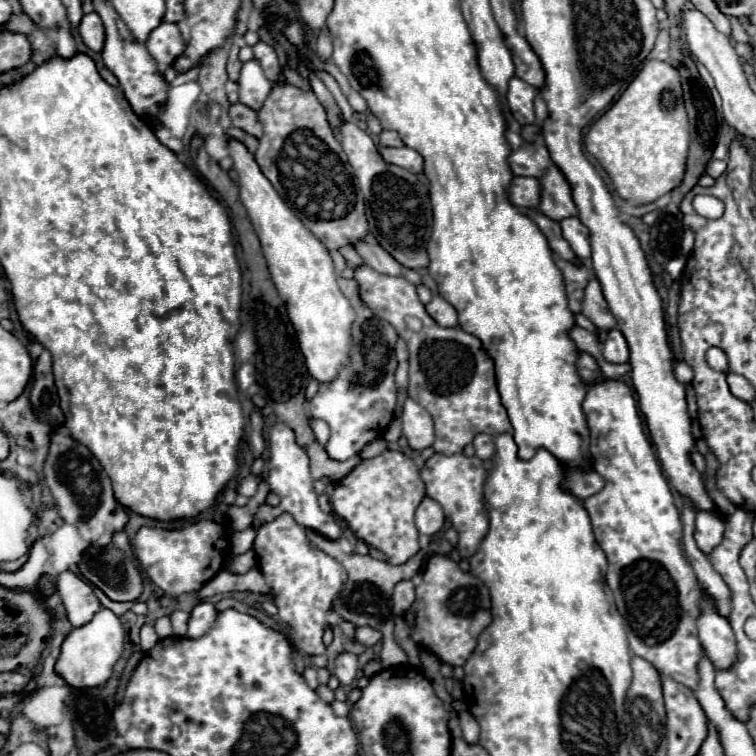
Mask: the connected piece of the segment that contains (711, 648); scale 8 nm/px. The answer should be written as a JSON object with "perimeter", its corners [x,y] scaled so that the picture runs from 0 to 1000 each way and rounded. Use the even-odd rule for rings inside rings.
{"perimeter":[[[929,780],[926,815],[921,817],[923,841],[931,862],[947,881],[947,886],[966,884],[974,873],[974,847],[963,817],[950,812],[944,791]]]}

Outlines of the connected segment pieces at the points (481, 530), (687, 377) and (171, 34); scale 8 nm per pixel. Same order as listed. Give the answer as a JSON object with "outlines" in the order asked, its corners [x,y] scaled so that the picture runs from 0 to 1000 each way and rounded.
{"outlines":[[[[574,601],[561,619],[556,622],[558,638],[563,640],[563,656],[569,656],[571,661],[577,661],[585,675],[587,683],[598,690],[598,696],[603,698],[603,704],[608,706],[608,717],[603,722],[606,733],[611,738],[622,738],[635,714],[643,709],[646,704],[646,680],[640,672],[640,635],[643,635],[643,622],[638,616],[638,608],[619,606],[614,601]]],[[[897,479],[894,487],[892,487],[892,497],[894,497],[894,503],[897,503],[899,508],[913,508],[918,492],[913,489],[913,484],[910,484],[907,479]]],[[[214,29],[193,53],[193,66],[206,79],[212,95],[217,95],[220,90],[228,90],[235,74],[241,74],[243,63],[246,58],[243,58],[235,32]]]]}

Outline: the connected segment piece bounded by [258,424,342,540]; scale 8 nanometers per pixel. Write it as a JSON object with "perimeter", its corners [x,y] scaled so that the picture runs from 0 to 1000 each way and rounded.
{"perimeter":[[[362,561],[354,571],[354,632],[352,638],[357,640],[357,651],[362,651],[370,664],[365,669],[360,667],[347,667],[341,672],[341,685],[344,690],[357,690],[362,685],[368,685],[373,677],[386,680],[386,685],[402,696],[402,698],[413,698],[421,706],[444,714],[450,712],[452,701],[444,693],[444,688],[439,685],[439,680],[429,680],[421,669],[421,656],[415,651],[415,635],[410,630],[410,608],[405,608],[405,595],[394,593],[392,582],[389,582],[389,569],[381,566],[378,561]]]}

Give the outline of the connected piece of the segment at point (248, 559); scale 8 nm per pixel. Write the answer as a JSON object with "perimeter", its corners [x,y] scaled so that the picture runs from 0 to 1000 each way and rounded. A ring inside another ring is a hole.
{"perimeter":[[[328,728],[328,730],[315,733],[315,735],[307,738],[304,754],[312,757],[312,759],[323,759],[323,757],[328,757],[336,746],[339,746],[339,730],[336,730],[336,728]]]}

